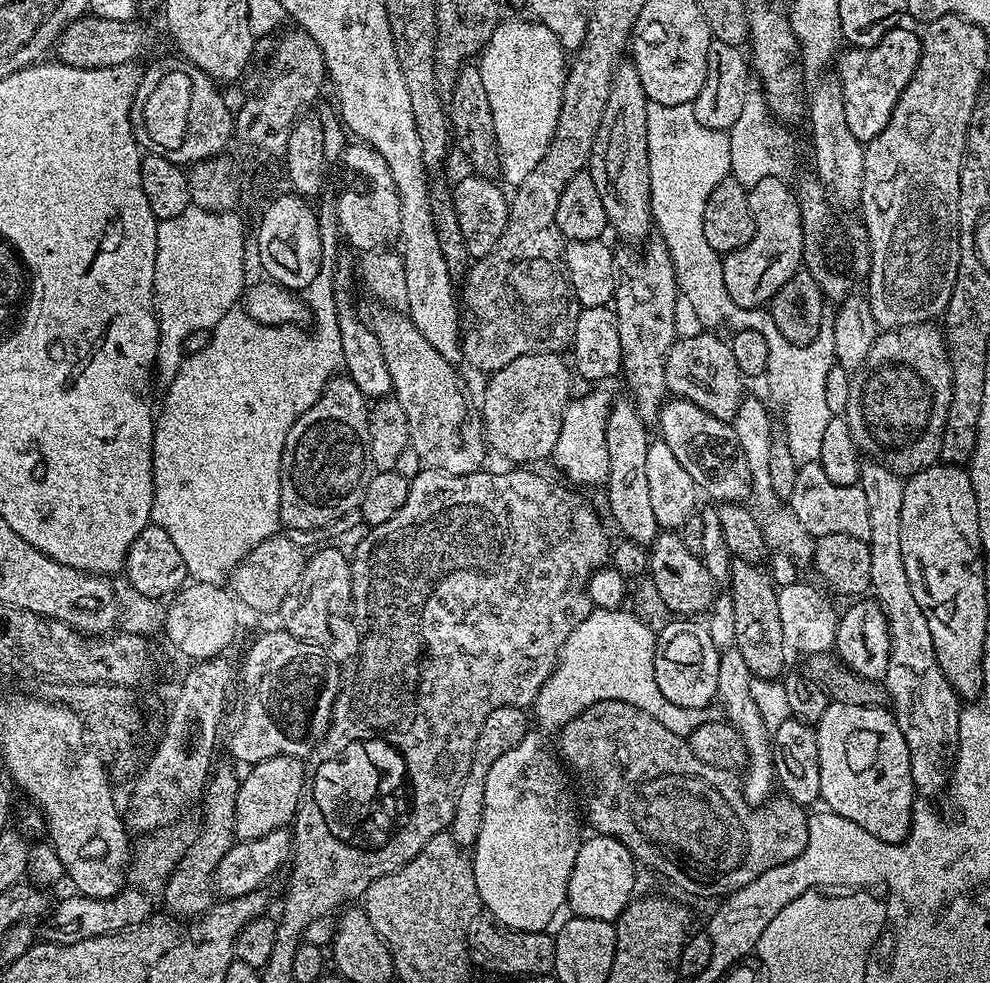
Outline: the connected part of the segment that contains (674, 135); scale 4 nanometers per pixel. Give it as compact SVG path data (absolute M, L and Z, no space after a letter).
M649 103L648 105L648 161L650 162L650 198L652 199L652 219L654 221L655 231L658 233L659 239L663 240L666 250L672 259L672 265L676 271L676 286L681 297L684 296L697 318L701 323L700 326L706 330L716 330L720 323L726 321L730 326L731 331L740 331L743 328L756 330L758 334L762 334L762 338L766 339L766 347L769 348L769 368L767 380L772 390L772 398L778 404L782 416L784 418L784 439L790 447L791 456L795 458L798 464L817 463L821 456L823 431L826 430L826 425L829 418L834 414L827 405L826 399L826 377L835 364L836 351L834 350L834 330L832 316L825 314L822 318L822 326L819 327L819 332L810 343L796 344L790 342L789 339L783 337L782 332L778 330L778 326L774 325L774 318L769 309L765 307L746 308L740 307L730 294L726 294L726 282L724 281L724 262L721 253L714 251L710 246L710 242L706 242L706 230L702 230L702 218L706 214L706 202L710 198L710 194L714 190L714 186L718 186L718 182L722 182L730 175L732 167L730 166L730 138L725 130L714 130L710 126L702 126L702 122L698 122L698 118L694 114L691 104L679 104L678 106L662 106L661 104Z

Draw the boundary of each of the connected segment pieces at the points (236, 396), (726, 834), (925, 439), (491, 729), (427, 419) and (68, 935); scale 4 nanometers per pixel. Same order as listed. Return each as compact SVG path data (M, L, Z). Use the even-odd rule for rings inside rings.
M340 179L326 180L316 208L323 257L314 282L302 289L302 299L311 312L312 332L303 332L306 330L300 326L264 325L244 310L227 312L211 329L209 340L197 352L189 351L185 355L178 374L174 374L167 385L164 405L161 408L159 405L152 429L154 502L151 523L170 534L193 581L204 577L204 560L200 560L200 572L196 572L196 552L188 548L192 536L196 536L196 544L204 544L204 556L208 556L208 544L212 544L212 560L216 560L216 564L224 560L224 544L228 544L228 569L233 572L254 546L277 535L281 527L280 463L286 434L290 434L290 426L318 402L326 382L341 371L343 356L335 306L335 276L338 244L342 242L337 199L343 189L344 182Z
M617 700L594 702L594 706L582 710L582 714L578 714L573 720L566 722L566 726L558 733L558 739L560 739L558 752L563 763L567 765L570 772L570 767L572 767L573 774L580 779L580 788L584 791L582 808L586 813L587 823L589 820L596 827L593 829L599 835L622 841L643 867L645 864L648 868L657 868L670 883L677 884L682 891L689 892L692 896L720 895L720 898L727 897L729 894L737 892L742 886L754 882L754 878L758 878L766 870L790 862L794 858L798 858L798 854L802 854L802 850L806 850L809 813L806 811L805 805L794 802L786 795L776 794L765 800L759 807L753 807L745 798L741 781L735 771L710 766L698 758L694 758L694 750L690 750L685 737L666 730L666 726L662 726L662 722L658 722L658 718L650 718L650 714L646 714L646 710L638 710L638 706L630 706L630 702L618 702Z
M932 322L892 326L877 335L862 367L851 373L850 398L846 398L846 410L842 415L850 426L857 448L865 457L879 460L891 472L907 478L940 460L951 393L952 359L948 356L948 341L943 331Z
M498 706L491 714L486 714L486 722L482 722L482 730L478 730L478 742L474 746L474 754L470 762L468 776L464 785L460 787L460 793L456 799L456 809L452 819L452 837L461 846L475 845L478 834L482 830L482 810L484 809L484 787L486 786L486 774L506 750L518 746L524 736L530 732L530 716L525 709L514 706ZM529 724L529 728L528 728Z
M374 306L366 314L366 323L372 328L381 342L382 352L385 354L386 367L393 379L392 392L396 400L402 406L408 423L408 439L411 446L418 452L424 468L433 468L439 472L445 472L451 476L465 476L471 472L479 472L485 467L484 452L486 453L486 441L481 421L472 417L472 408L460 389L460 380L456 377L453 361L442 358L426 338L409 320L407 315L395 312L392 308Z
M122 890L117 896L110 898L90 898L89 896L81 896L79 894L71 894L60 905L51 909L50 915L46 920L46 928L48 924L47 939L53 944L73 944L74 942L82 942L89 940L95 936L109 936L115 932L125 932L128 928L137 928L143 924L149 916L153 915L154 908L148 901L148 896L144 892L128 892L129 890Z

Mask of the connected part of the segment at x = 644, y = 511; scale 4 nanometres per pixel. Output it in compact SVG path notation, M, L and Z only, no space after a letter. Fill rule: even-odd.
M613 399L606 418L606 449L609 455L609 474L606 481L608 488L608 508L612 511L612 520L624 531L623 535L629 540L645 546L651 545L653 538L661 531L657 518L654 516L653 504L650 502L649 479L646 478L646 454L650 443L649 429L639 417L631 399Z

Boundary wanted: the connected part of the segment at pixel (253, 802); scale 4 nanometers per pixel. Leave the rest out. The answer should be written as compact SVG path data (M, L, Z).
M275 756L251 765L245 771L248 773L243 773L236 799L237 841L262 838L262 834L288 828L295 821L306 787L304 766L306 770L305 761L295 756Z

